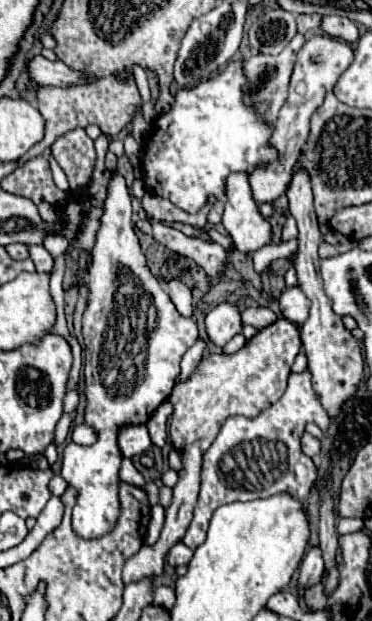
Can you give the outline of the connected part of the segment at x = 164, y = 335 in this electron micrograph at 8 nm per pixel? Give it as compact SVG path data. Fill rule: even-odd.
M113 173L109 181L109 193L103 207L101 229L97 233L97 243L91 249L91 267L87 281L87 305L83 313L83 347L85 347L85 425L97 431L97 441L93 445L75 445L73 441L65 445L61 453L61 477L69 487L77 489L77 501L71 515L73 531L83 539L97 539L107 535L119 517L119 467L121 451L117 447L117 433L125 425L143 425L151 413L171 395L181 357L197 341L197 325L193 319L185 319L163 291L161 283L151 275L145 255L139 249L139 239L131 223L131 197L125 179Z

